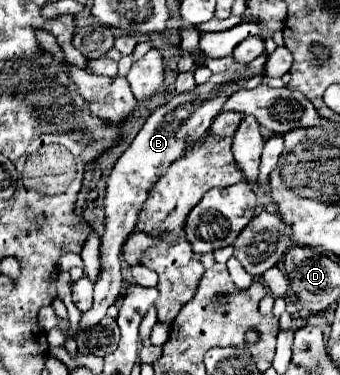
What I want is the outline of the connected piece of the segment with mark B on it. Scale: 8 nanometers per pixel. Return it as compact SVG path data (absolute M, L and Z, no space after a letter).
M268 54L258 56L250 64L238 64L234 62L226 72L212 74L210 80L204 84L196 84L192 92L176 94L168 104L156 108L134 142L128 146L128 150L122 154L122 158L116 162L110 178L108 178L108 188L106 188L106 198L104 198L104 212L106 212L106 232L102 236L102 272L100 272L100 282L94 283L94 304L88 312L82 314L80 320L80 330L90 328L98 324L104 316L106 310L116 304L120 296L124 296L126 290L126 280L122 276L122 266L120 266L120 250L124 242L128 240L130 232L136 226L136 216L138 210L142 208L152 184L164 174L164 168L172 164L172 160L180 158L180 152L184 152L184 144L188 140L196 140L196 136L204 136L208 132L212 120L222 112L224 102L238 90L242 88L256 88L262 84L262 78L266 74L266 60Z

